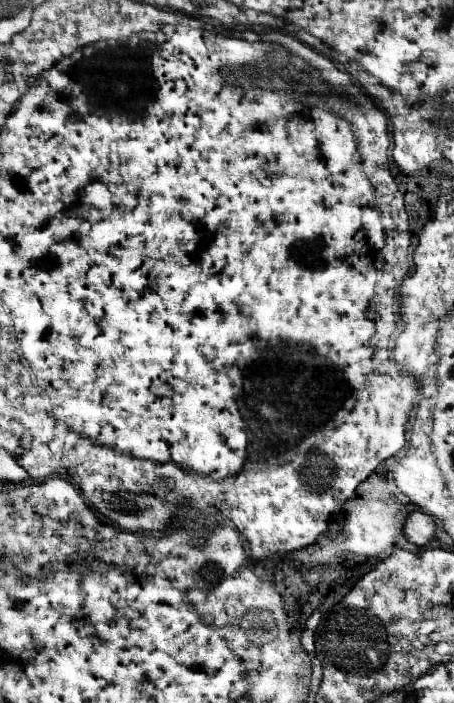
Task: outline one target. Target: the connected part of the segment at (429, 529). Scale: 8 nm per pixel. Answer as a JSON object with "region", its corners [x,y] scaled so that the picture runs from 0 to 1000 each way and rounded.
{"region":[[[905,728],[896,734],[888,754],[892,754],[892,762],[901,771],[910,771],[919,777],[936,777],[958,760],[958,743],[936,728]]]}

